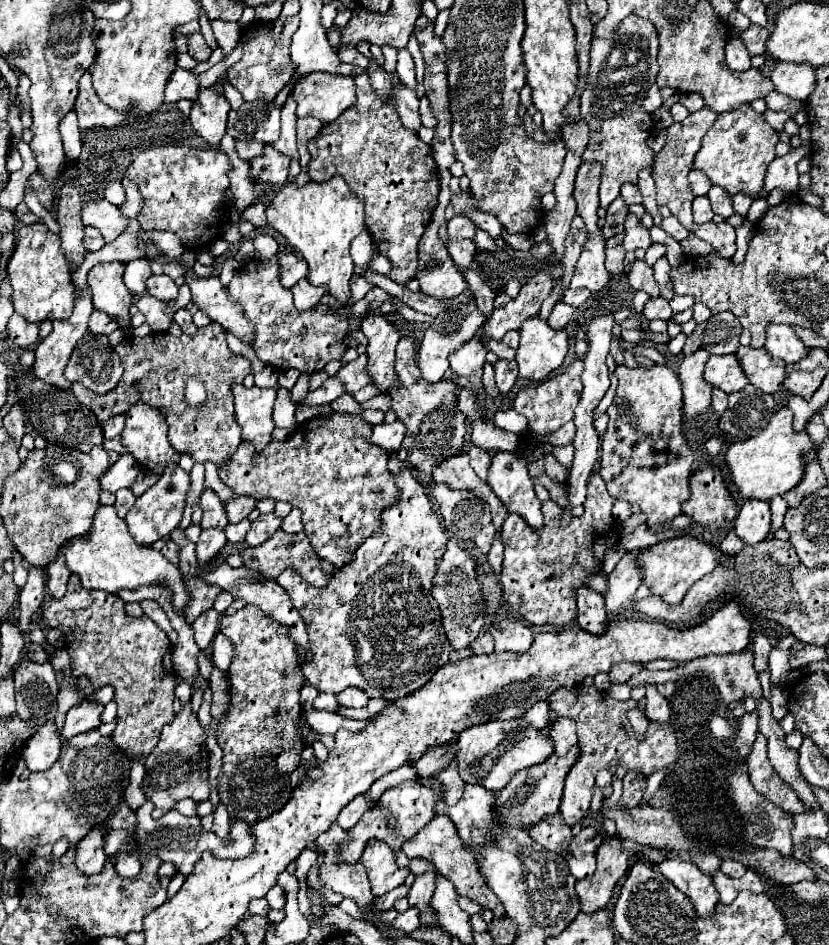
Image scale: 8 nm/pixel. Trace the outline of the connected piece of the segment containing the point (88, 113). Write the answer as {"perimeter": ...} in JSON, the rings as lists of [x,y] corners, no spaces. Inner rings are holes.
{"perimeter":[[[85,73],[79,81],[79,95],[75,99],[75,113],[79,117],[79,129],[91,127],[113,127],[125,119],[125,113],[117,113],[95,95],[91,87],[91,75]]]}

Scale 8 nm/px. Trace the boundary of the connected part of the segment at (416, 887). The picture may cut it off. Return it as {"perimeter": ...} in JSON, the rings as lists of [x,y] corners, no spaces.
{"perimeter":[[[425,873],[421,877],[415,879],[415,883],[411,885],[409,889],[409,895],[407,895],[407,901],[409,901],[409,907],[415,907],[415,909],[425,909],[431,901],[431,895],[433,895],[433,889],[435,889],[435,873]]]}

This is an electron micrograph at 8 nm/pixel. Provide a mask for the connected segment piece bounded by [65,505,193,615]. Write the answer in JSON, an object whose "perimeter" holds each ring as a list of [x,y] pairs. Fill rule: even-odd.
{"perimeter":[[[103,505],[99,507],[99,511],[93,517],[89,535],[91,535],[89,543],[75,539],[73,545],[67,547],[65,551],[69,569],[79,575],[81,585],[85,589],[103,589],[107,593],[117,593],[121,589],[137,591],[143,585],[159,585],[171,591],[173,611],[185,615],[185,609],[193,603],[193,597],[187,591],[183,575],[157,549],[153,549],[151,545],[137,543],[131,537],[127,523],[117,515],[115,507],[103,507]]]}

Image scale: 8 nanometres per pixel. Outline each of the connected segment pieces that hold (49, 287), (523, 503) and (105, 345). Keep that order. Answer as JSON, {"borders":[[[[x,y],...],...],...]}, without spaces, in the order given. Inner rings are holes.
{"borders":[[[[33,223],[19,229],[19,243],[7,265],[11,287],[13,287],[13,307],[15,313],[23,315],[31,323],[41,323],[45,319],[67,319],[73,311],[75,289],[69,277],[69,263],[61,253],[59,235],[51,233],[47,225]]],[[[499,451],[493,457],[487,483],[509,513],[521,515],[533,531],[543,529],[541,501],[533,491],[533,483],[527,473],[527,461],[519,453]]],[[[85,333],[71,353],[65,377],[81,383],[95,393],[107,393],[119,383],[123,369],[107,337]]]]}

